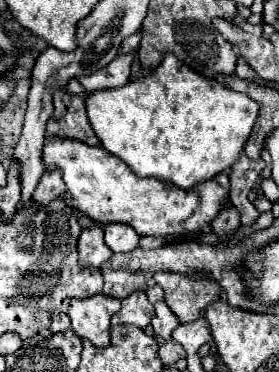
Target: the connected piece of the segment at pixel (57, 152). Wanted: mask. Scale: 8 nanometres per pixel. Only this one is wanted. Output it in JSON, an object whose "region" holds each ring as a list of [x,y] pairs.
{"region":[[[45,136],[43,164],[45,170],[63,172],[67,186],[65,200],[71,208],[97,224],[127,224],[135,228],[139,236],[167,238],[199,232],[203,224],[209,224],[219,214],[227,200],[227,190],[221,188],[217,180],[203,182],[191,190],[181,190],[155,178],[139,178],[123,160],[109,154],[103,146],[87,146],[81,140]]]}

